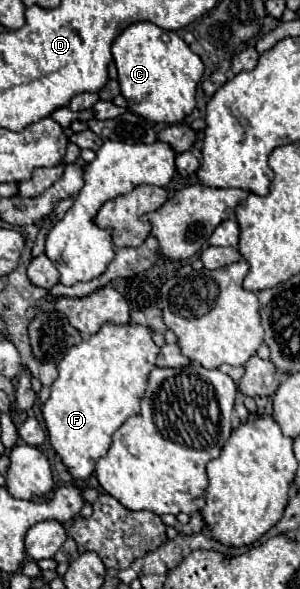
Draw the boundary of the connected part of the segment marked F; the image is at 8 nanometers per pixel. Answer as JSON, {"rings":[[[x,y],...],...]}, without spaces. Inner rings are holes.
{"rings":[[[105,324],[97,334],[83,340],[79,346],[73,346],[65,358],[57,364],[59,376],[51,386],[51,396],[43,404],[43,420],[49,434],[49,444],[55,454],[65,464],[67,472],[75,480],[89,480],[95,464],[101,456],[107,454],[111,446],[111,434],[129,418],[139,412],[139,402],[147,386],[147,374],[155,368],[159,348],[151,340],[151,330],[145,326],[113,326]]]}

